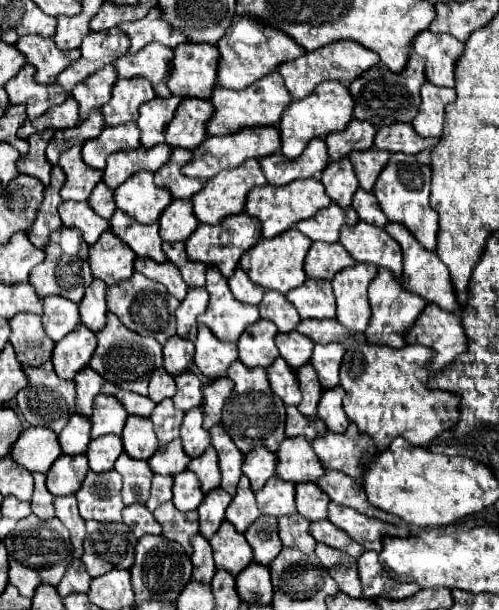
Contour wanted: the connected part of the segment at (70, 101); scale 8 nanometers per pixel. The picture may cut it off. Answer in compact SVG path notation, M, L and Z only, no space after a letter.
M67 97L65 103L61 103L59 107L51 107L45 115L41 115L41 119L33 119L33 121L25 121L17 135L21 139L27 139L29 135L37 133L37 131L45 131L45 129L69 129L79 125L79 113L77 113L77 101L73 97Z

